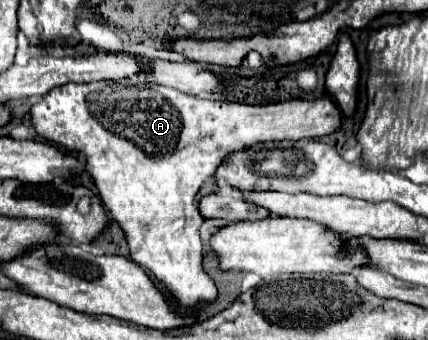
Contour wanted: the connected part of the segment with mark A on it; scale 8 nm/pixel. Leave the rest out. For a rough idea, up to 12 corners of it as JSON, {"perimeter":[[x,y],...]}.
{"perimeter":[[54,88],[40,136],[86,158],[132,260],[182,310],[218,294],[196,192],[260,142],[340,130],[330,96],[220,104]]}

